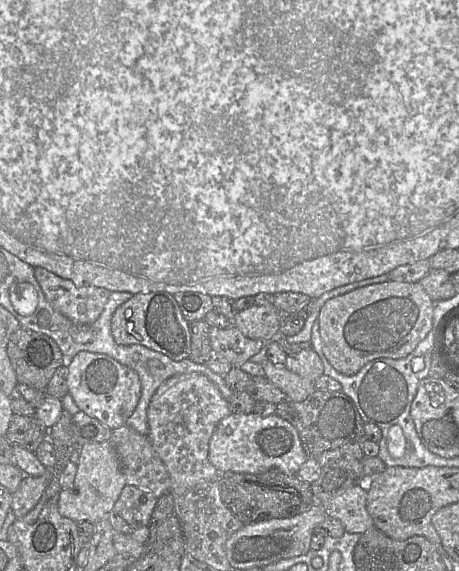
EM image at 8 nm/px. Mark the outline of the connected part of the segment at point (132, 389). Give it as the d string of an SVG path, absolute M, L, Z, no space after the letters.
M88 351L76 354L67 370L68 391L80 411L111 430L126 424L141 396L141 382L134 370L106 354Z

